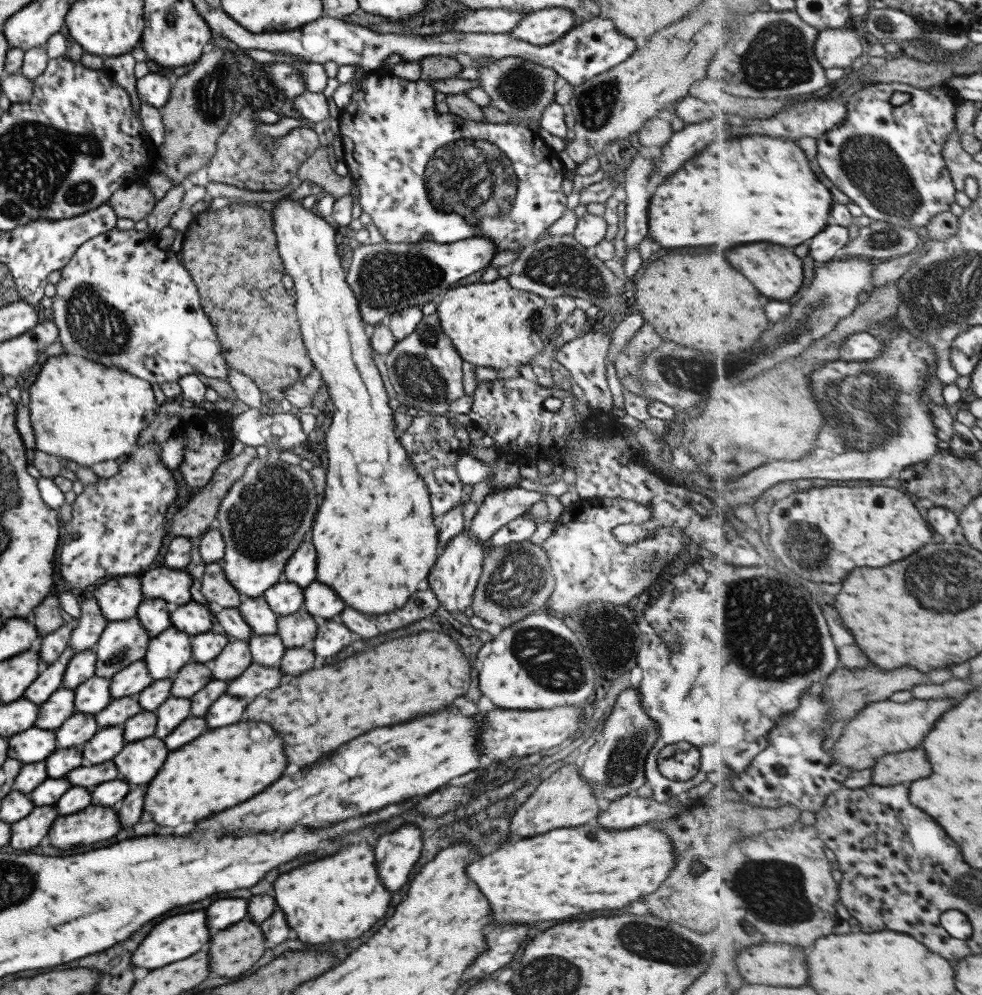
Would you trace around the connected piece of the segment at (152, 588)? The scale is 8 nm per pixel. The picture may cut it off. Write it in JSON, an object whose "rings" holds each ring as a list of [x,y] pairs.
{"rings":[[[157,566],[141,574],[141,592],[145,600],[161,600],[169,607],[185,604],[191,599],[189,588],[192,577],[185,568],[167,568]]]}

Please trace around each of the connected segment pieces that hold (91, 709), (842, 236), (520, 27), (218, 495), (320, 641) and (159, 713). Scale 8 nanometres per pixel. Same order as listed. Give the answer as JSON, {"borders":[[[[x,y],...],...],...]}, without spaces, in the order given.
{"borders":[[[[93,675],[74,689],[74,710],[81,714],[97,714],[101,712],[111,698],[108,692],[109,678]]],[[[843,225],[827,226],[815,242],[811,242],[811,256],[819,260],[819,264],[828,263],[838,257],[845,244],[849,243],[850,230]]],[[[549,7],[530,13],[524,13],[515,28],[509,30],[509,35],[529,44],[543,46],[561,38],[580,24],[569,9]]],[[[245,445],[239,455],[235,455],[232,459],[221,462],[221,464],[213,470],[213,476],[211,476],[209,482],[207,482],[197,494],[192,495],[185,506],[172,515],[172,524],[169,526],[169,528],[171,528],[169,530],[171,536],[193,538],[193,536],[199,536],[199,534],[205,532],[209,526],[213,525],[221,499],[225,496],[227,490],[231,488],[233,482],[242,476],[245,464],[251,462],[251,458],[255,458],[255,456],[255,447]]],[[[337,620],[321,622],[316,626],[316,636],[310,643],[313,655],[329,658],[345,648],[351,640],[351,632]]],[[[169,697],[154,711],[156,716],[155,738],[163,740],[174,728],[189,716],[190,699]]]]}

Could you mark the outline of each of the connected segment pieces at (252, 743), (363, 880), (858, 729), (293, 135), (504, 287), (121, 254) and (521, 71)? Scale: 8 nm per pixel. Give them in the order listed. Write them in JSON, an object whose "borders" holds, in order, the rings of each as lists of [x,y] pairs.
{"borders":[[[[237,722],[207,729],[201,736],[169,752],[163,766],[147,784],[143,810],[159,826],[179,826],[249,800],[281,776],[285,768],[277,734],[263,722]]],[[[347,846],[347,848],[341,848],[337,854],[331,854],[313,864],[281,874],[273,882],[273,900],[277,908],[283,912],[287,926],[297,934],[297,940],[307,940],[303,944],[311,944],[311,946],[327,944],[329,940],[333,942],[355,940],[363,932],[367,932],[379,918],[383,918],[389,904],[389,894],[387,890],[383,890],[383,886],[379,886],[371,850],[373,848],[369,846]]],[[[891,700],[873,702],[860,710],[858,715],[850,719],[847,725],[843,727],[841,736],[834,742],[832,747],[832,752],[835,752],[834,761],[851,768],[853,771],[873,768],[885,754],[917,748],[925,740],[925,736],[933,730],[933,724],[951,708],[953,708],[951,700],[913,700],[913,702],[907,702],[907,704],[899,704],[899,702]]],[[[253,106],[241,108],[217,138],[215,153],[206,167],[208,182],[248,191],[279,191],[296,176],[302,162],[318,148],[319,138],[309,127],[289,129],[280,138],[256,134],[255,128],[263,122],[259,121],[253,112]]],[[[500,277],[492,282],[449,287],[436,303],[436,312],[441,330],[451,341],[459,358],[475,367],[485,366],[497,370],[506,366],[518,367],[521,364],[529,364],[529,359],[539,354],[544,346],[559,334],[559,324],[555,322],[555,308],[549,300],[529,291],[515,289]]],[[[113,227],[83,242],[61,268],[61,278],[55,284],[51,300],[51,320],[58,328],[59,344],[65,354],[119,368],[150,384],[177,382],[189,374],[203,374],[224,381],[227,378],[227,364],[221,357],[217,335],[199,305],[199,295],[191,276],[177,261],[175,252],[160,249],[156,245],[156,235],[148,230]]],[[[507,56],[495,59],[481,68],[477,68],[479,87],[489,95],[489,106],[507,113],[514,124],[523,126],[523,123],[535,119],[539,121],[541,111],[554,100],[554,91],[559,84],[556,72],[545,68],[531,60]]]]}

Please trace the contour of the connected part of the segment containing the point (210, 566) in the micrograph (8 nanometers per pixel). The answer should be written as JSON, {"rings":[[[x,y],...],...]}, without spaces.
{"rings":[[[216,562],[205,564],[199,591],[216,609],[236,608],[241,601],[239,592],[227,582],[222,566]]]}

